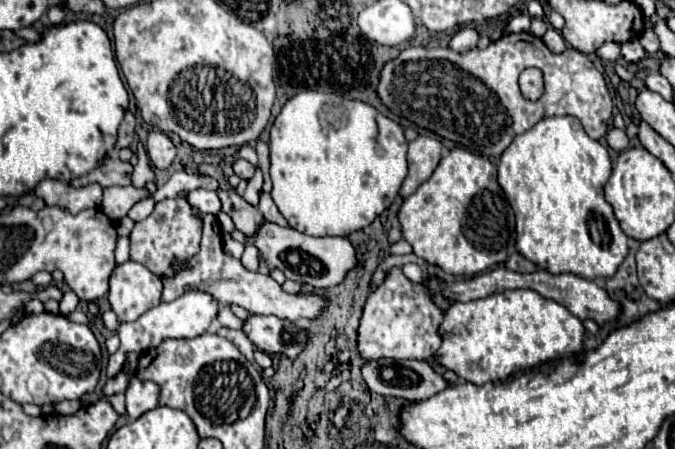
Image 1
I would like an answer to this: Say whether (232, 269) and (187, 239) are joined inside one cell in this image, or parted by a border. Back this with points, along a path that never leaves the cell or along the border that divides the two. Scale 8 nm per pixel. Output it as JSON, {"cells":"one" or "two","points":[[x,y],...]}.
{"cells":"two","points":[[183,260],[190,259],[192,255],[195,255],[195,252],[199,251],[199,240],[201,240],[202,234],[202,226],[200,224]]}

